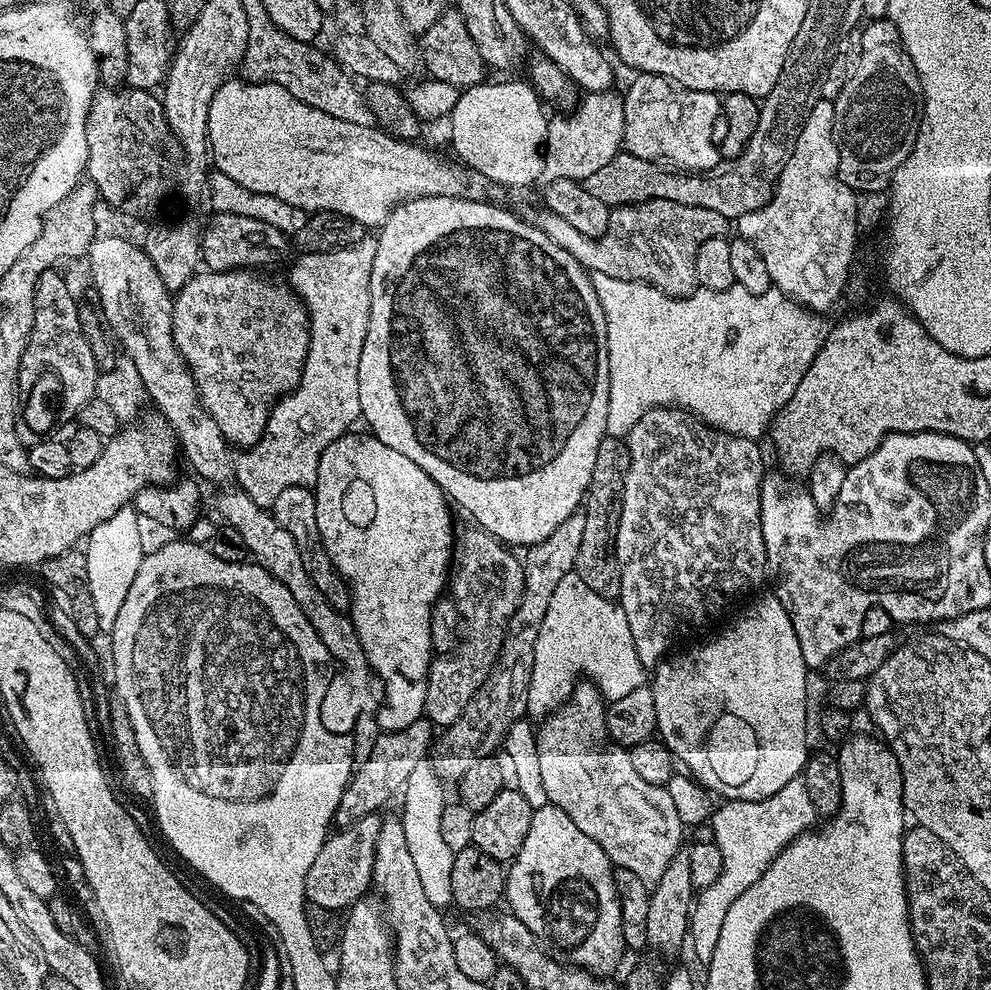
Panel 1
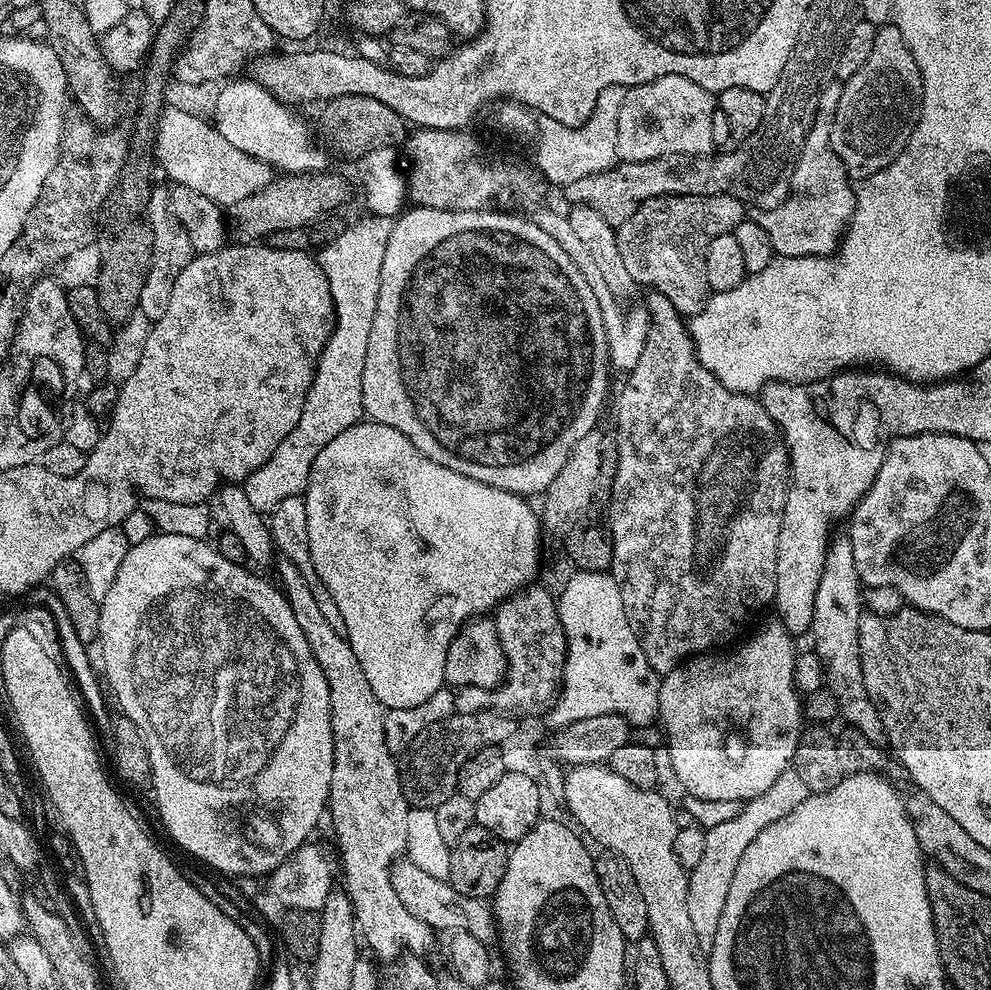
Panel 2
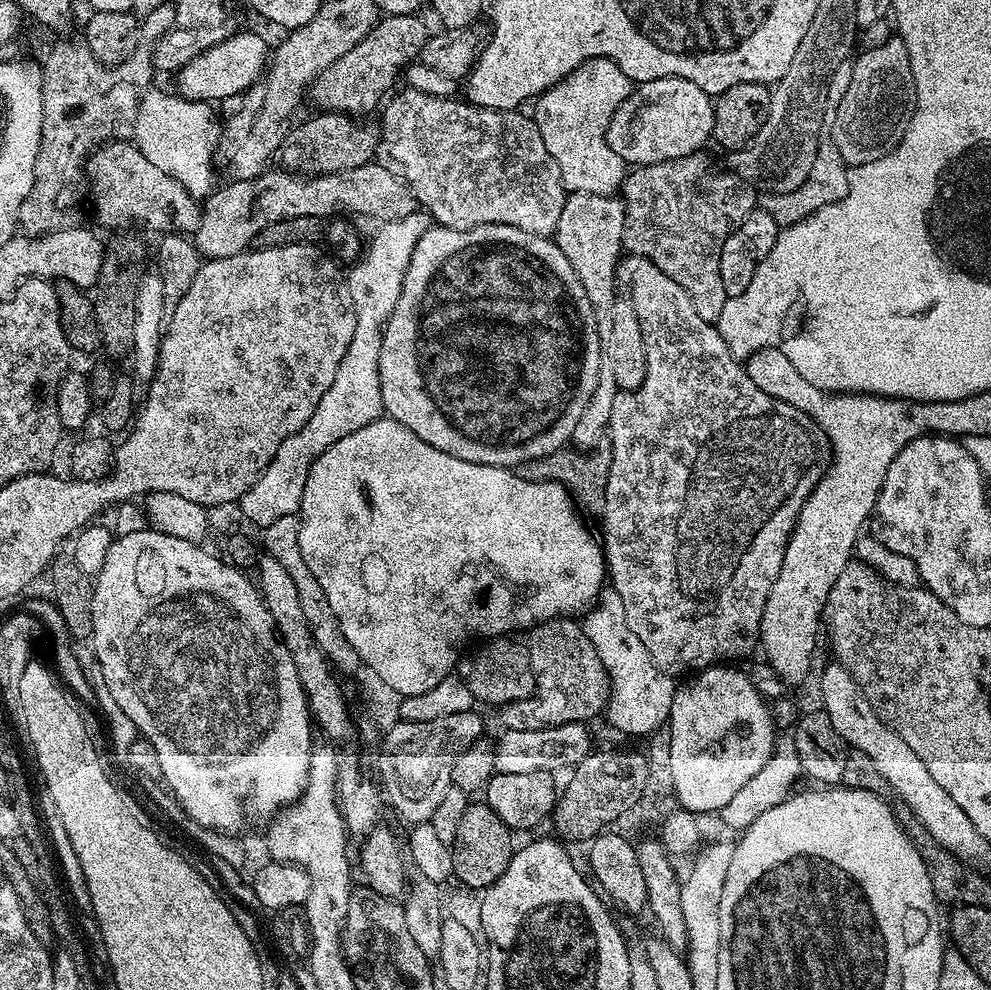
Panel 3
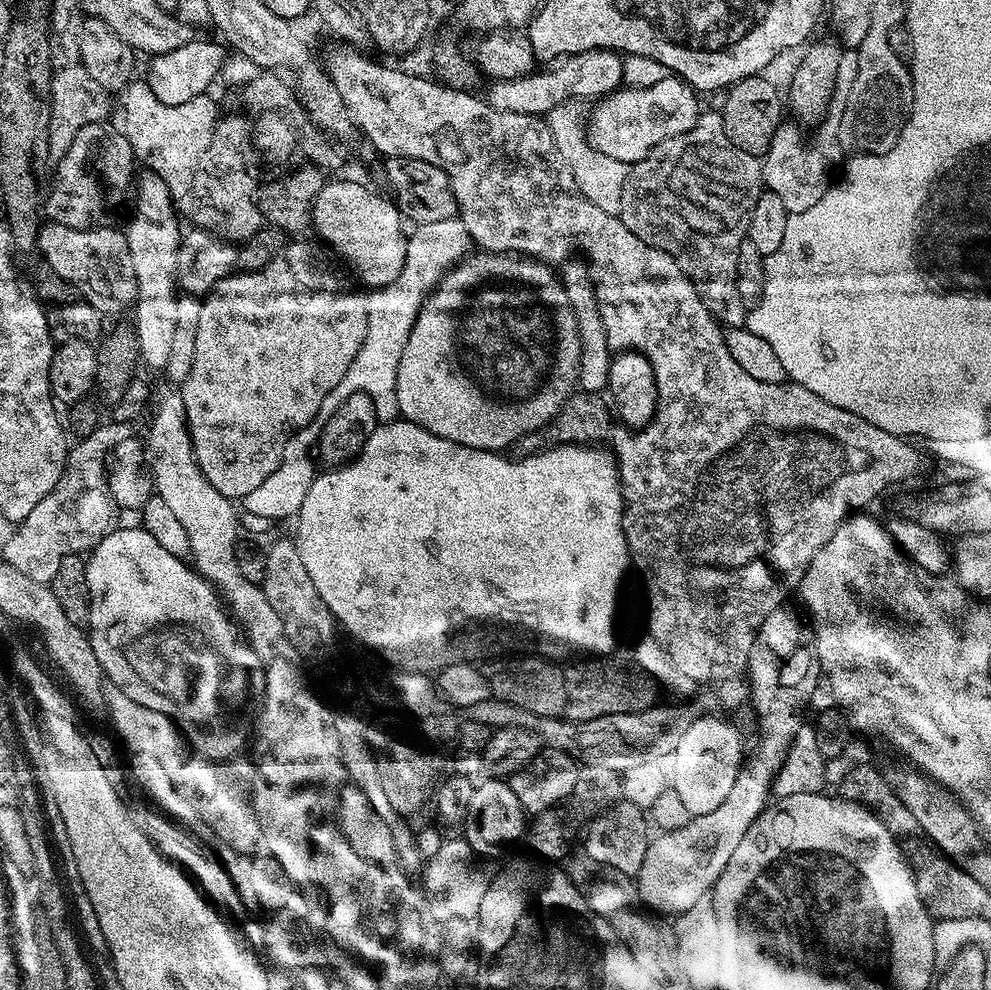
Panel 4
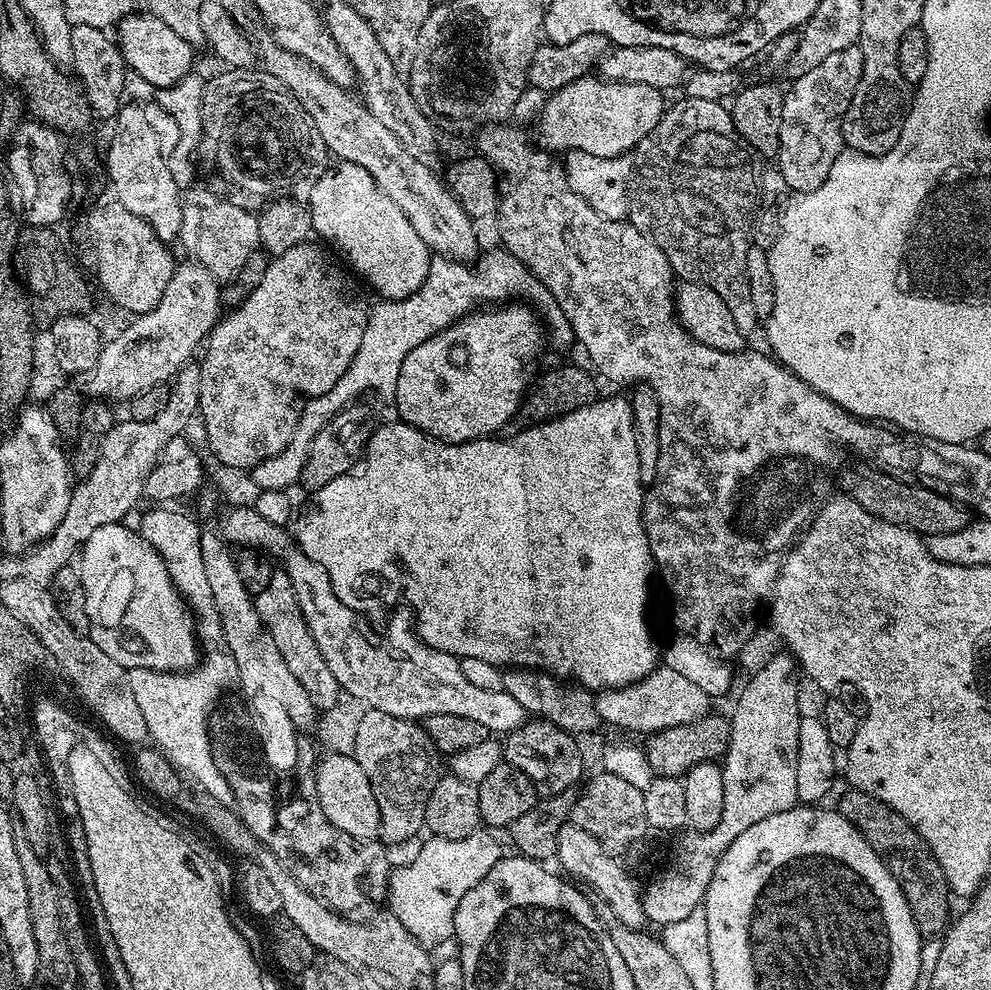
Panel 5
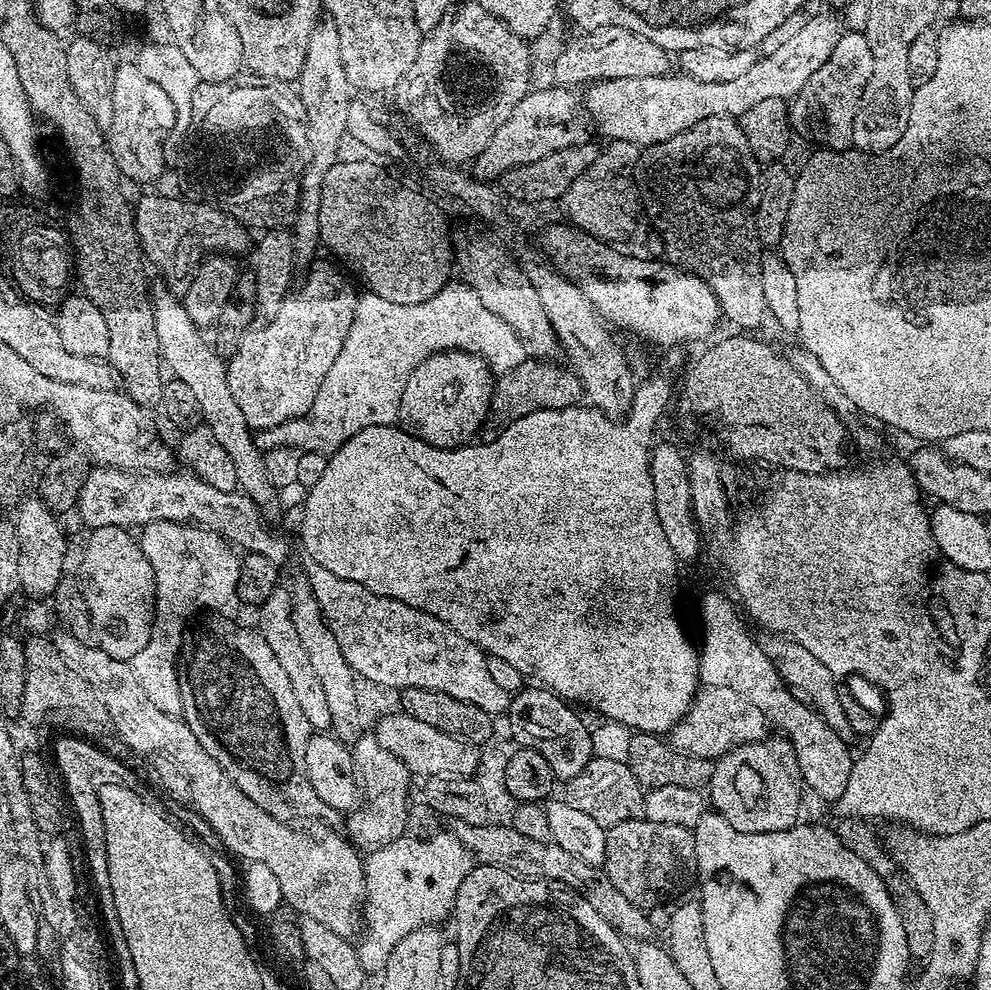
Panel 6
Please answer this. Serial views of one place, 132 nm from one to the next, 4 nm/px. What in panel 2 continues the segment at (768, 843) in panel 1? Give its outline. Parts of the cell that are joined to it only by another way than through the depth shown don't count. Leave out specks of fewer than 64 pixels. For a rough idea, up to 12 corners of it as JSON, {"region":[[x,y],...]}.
{"region":[[785,767],[734,818],[707,829],[688,872],[690,923],[714,946],[746,848],[802,806],[802,774]]}

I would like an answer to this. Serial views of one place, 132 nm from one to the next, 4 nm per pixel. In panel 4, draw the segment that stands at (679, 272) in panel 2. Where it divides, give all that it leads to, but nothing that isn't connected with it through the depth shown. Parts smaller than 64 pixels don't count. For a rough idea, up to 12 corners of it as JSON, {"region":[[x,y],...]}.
{"region":[[719,111],[629,167],[618,215],[740,326],[763,188]]}

